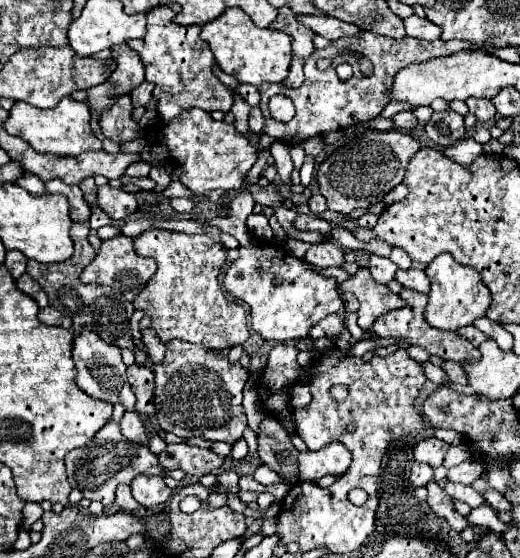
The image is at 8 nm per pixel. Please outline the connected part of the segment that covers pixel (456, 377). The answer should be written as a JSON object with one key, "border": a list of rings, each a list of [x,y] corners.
{"border":[[[446,362],[444,364],[444,372],[448,374],[448,378],[450,378],[452,384],[468,384],[468,374],[464,372],[462,364],[458,364],[458,362]]]}

